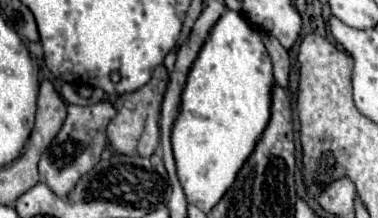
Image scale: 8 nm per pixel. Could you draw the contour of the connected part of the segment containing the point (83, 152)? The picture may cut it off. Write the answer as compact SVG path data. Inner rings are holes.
M100 101L94 105L70 105L68 107L68 119L64 121L62 129L50 143L50 147L44 151L38 171L40 171L40 181L46 183L54 195L66 197L76 183L86 175L102 157L102 151L110 145L106 127L108 123L116 117L116 107L110 101Z

